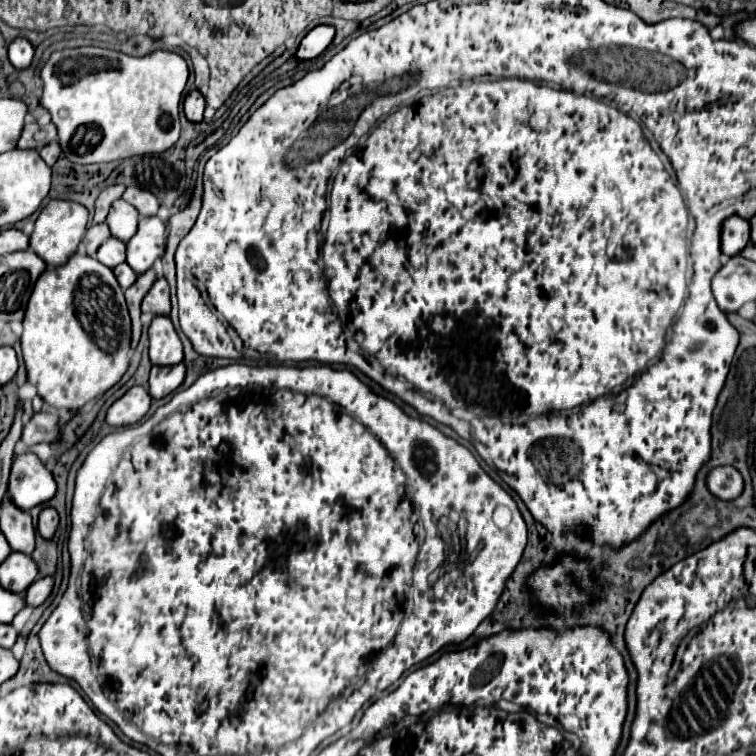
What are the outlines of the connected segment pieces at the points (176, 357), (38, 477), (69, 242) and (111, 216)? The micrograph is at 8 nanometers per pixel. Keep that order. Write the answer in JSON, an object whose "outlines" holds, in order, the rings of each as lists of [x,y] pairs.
{"outlines":[[[[154,316],[150,330],[150,360],[156,366],[174,366],[182,360],[182,342],[170,322],[170,316]]],[[[26,450],[14,458],[8,496],[16,500],[18,508],[30,510],[38,504],[48,502],[56,494],[56,482],[52,472],[42,464],[42,460]]],[[[50,200],[42,208],[34,224],[34,232],[30,236],[30,248],[48,264],[48,268],[58,268],[66,264],[68,258],[76,252],[78,244],[84,238],[86,222],[88,222],[88,210],[84,206],[68,200]]],[[[116,200],[110,206],[106,224],[110,226],[110,232],[114,238],[128,242],[134,234],[136,234],[136,226],[138,226],[140,214],[136,212],[136,208],[124,200]]]]}

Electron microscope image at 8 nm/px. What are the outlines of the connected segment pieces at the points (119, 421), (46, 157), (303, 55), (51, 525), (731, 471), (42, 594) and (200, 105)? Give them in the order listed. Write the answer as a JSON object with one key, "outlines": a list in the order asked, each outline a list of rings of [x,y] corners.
{"outlines":[[[[132,386],[120,400],[116,400],[106,414],[106,422],[110,426],[130,426],[136,424],[152,404],[152,396],[148,394],[148,388],[144,386]]],[[[48,144],[48,146],[44,146],[44,148],[40,150],[40,158],[42,158],[48,166],[52,166],[52,164],[58,160],[58,154],[60,154],[60,146],[58,146],[58,144]]],[[[320,24],[320,26],[312,28],[312,30],[302,38],[300,48],[298,48],[298,52],[296,52],[296,58],[298,58],[298,60],[312,60],[312,58],[320,56],[320,54],[328,48],[328,44],[332,42],[332,38],[334,38],[334,28],[332,28],[332,26]]],[[[44,508],[38,518],[38,532],[42,538],[50,540],[58,528],[58,512],[54,508]]],[[[718,466],[718,468],[712,468],[708,474],[708,490],[716,498],[732,500],[740,496],[742,488],[744,488],[742,476],[732,466]]],[[[44,576],[44,578],[38,578],[34,580],[34,584],[26,590],[26,606],[40,606],[52,592],[52,586],[54,586],[54,578],[52,576]]],[[[192,90],[188,92],[188,96],[184,98],[184,114],[190,122],[202,122],[202,114],[206,108],[206,100],[202,96],[200,90]]]]}

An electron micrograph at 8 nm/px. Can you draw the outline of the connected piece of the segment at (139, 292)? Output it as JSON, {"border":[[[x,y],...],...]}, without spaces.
{"border":[[[150,268],[148,272],[140,274],[138,280],[126,290],[126,302],[128,302],[128,310],[130,310],[130,318],[132,318],[132,348],[136,348],[138,340],[140,340],[140,332],[142,332],[140,302],[146,296],[146,292],[152,288],[154,280],[156,280],[156,272],[154,272],[154,268]]]}

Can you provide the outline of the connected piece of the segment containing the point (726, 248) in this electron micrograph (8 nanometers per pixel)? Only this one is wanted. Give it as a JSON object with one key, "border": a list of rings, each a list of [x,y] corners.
{"border":[[[730,216],[722,224],[720,250],[728,256],[738,254],[750,242],[750,224],[740,216]]]}

